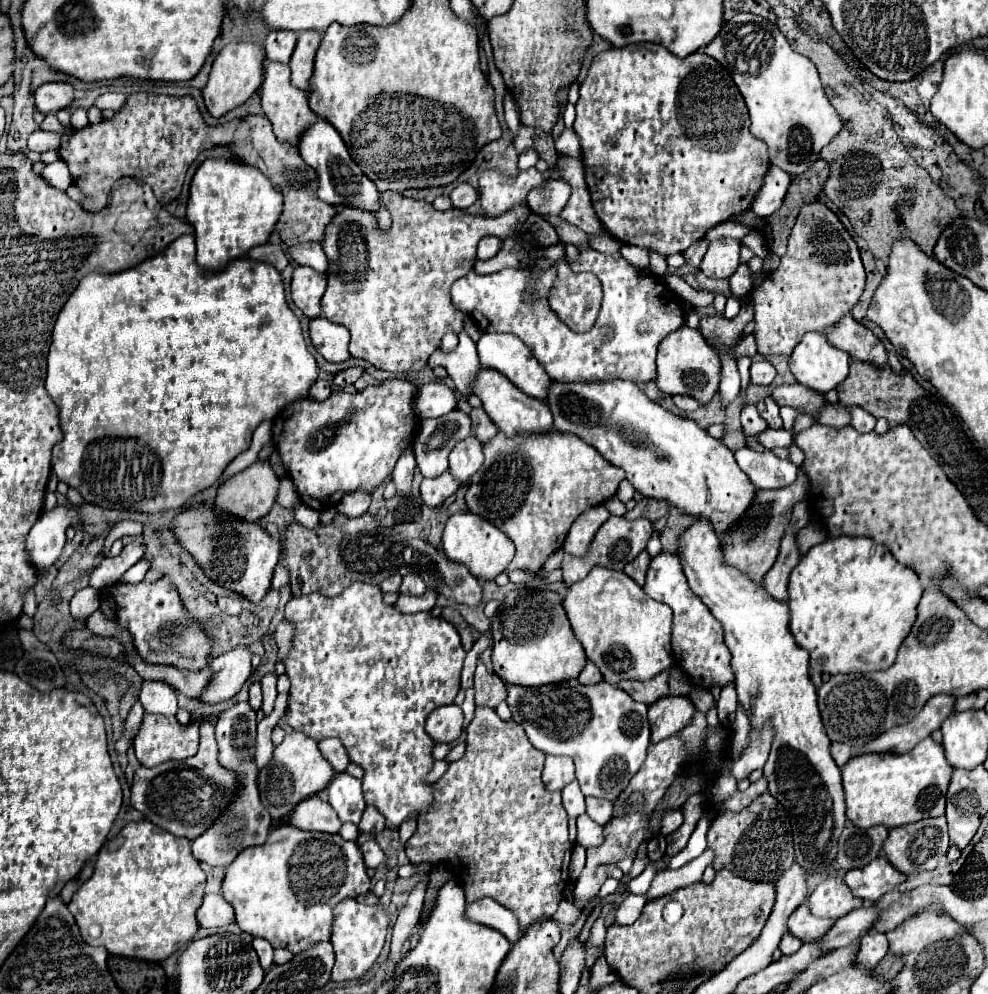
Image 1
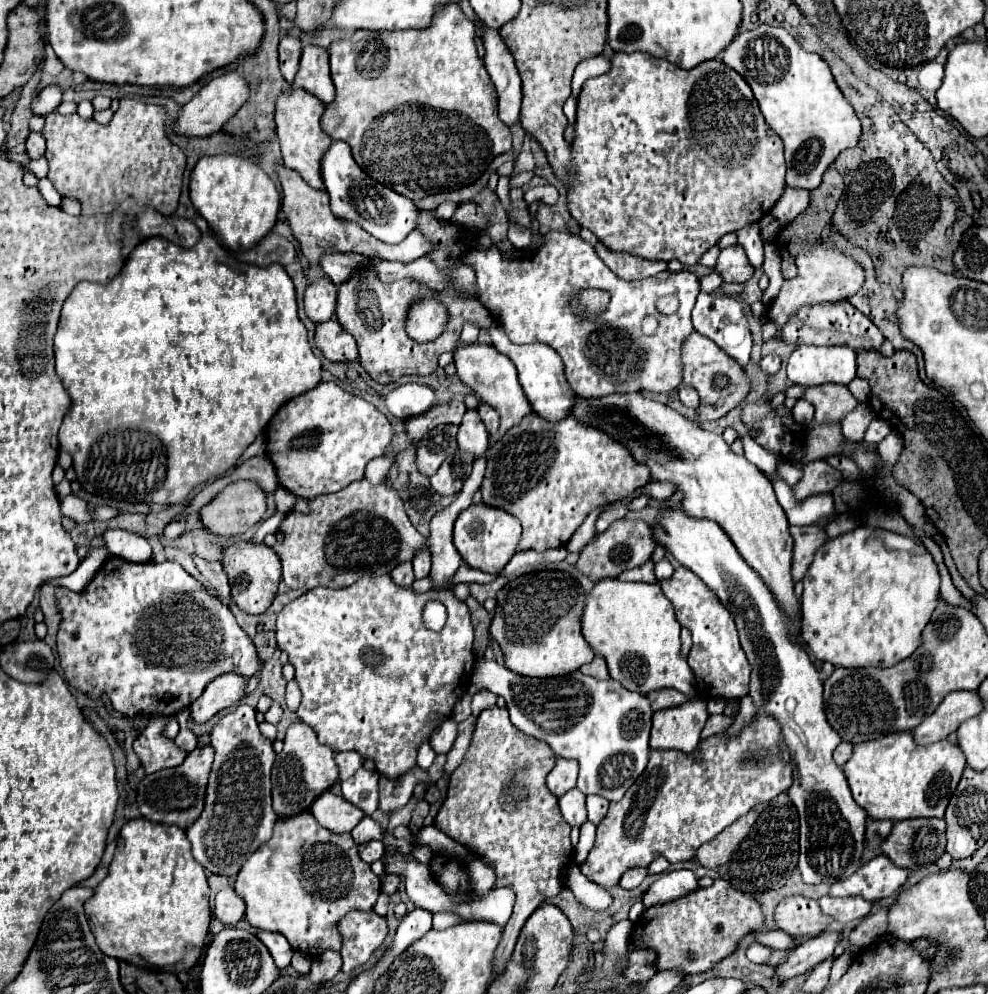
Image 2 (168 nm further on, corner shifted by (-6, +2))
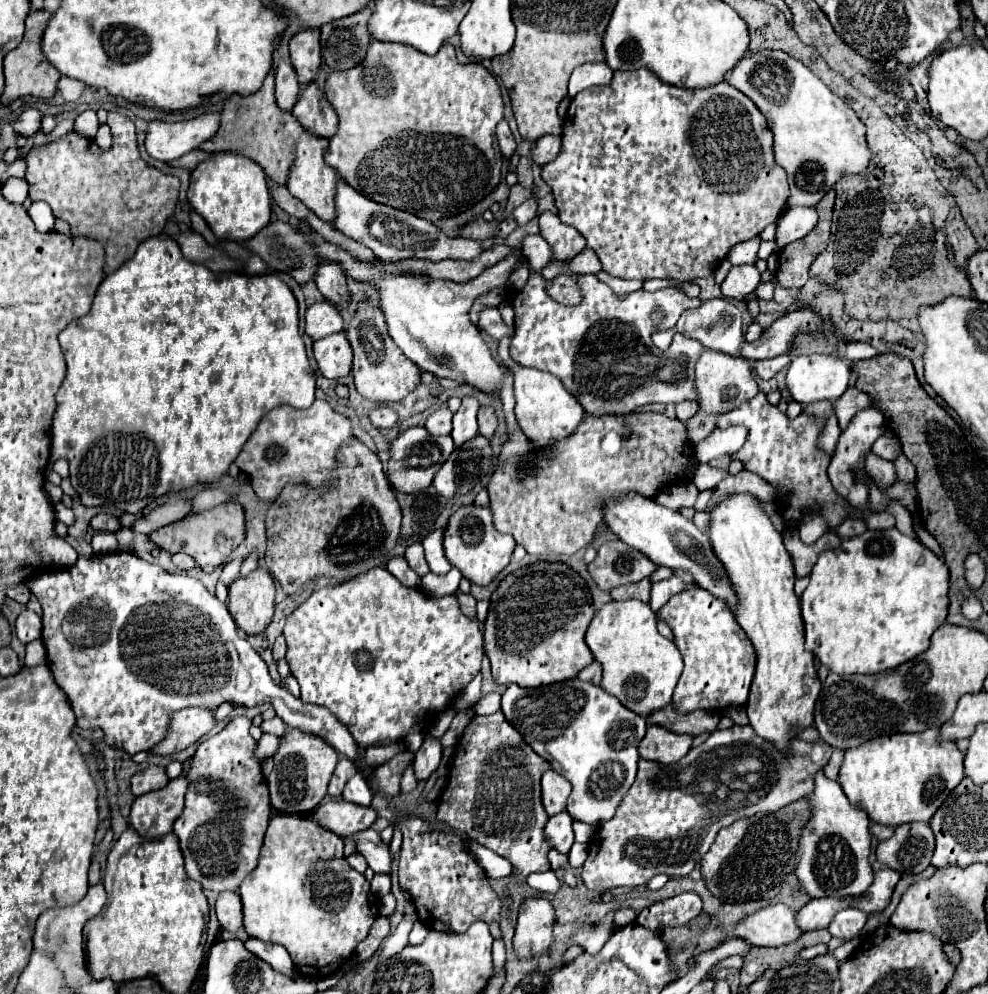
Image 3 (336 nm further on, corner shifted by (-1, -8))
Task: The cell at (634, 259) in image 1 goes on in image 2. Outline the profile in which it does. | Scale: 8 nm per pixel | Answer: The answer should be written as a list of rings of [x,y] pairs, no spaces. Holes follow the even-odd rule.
[[[595,245],[597,255],[605,261],[605,265],[617,273],[619,277],[625,277],[629,281],[633,279],[643,279],[643,277],[651,277],[655,273],[661,273],[667,269],[667,263],[661,261],[643,261],[641,257],[633,257],[629,253],[613,253],[611,249],[607,249],[605,245]]]

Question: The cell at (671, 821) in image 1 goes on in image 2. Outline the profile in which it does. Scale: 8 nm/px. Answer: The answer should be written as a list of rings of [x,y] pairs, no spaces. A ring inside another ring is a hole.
[[[771,717],[753,719],[741,735],[727,739],[727,743],[723,743],[723,737],[711,735],[699,743],[699,749],[703,751],[701,761],[693,761],[681,751],[651,751],[645,773],[641,773],[641,777],[631,785],[621,801],[609,805],[609,813],[597,825],[597,841],[589,851],[587,861],[581,865],[581,871],[587,875],[587,879],[603,887],[615,887],[619,885],[619,877],[627,869],[647,867],[657,855],[665,855],[669,863],[693,859],[695,851],[705,841],[711,841],[749,809],[759,803],[771,801],[791,785],[793,769],[789,751],[783,743],[777,721]]]

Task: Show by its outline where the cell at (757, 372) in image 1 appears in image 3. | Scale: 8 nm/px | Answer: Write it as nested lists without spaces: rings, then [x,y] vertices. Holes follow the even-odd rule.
[[[778,355],[772,359],[764,359],[764,361],[754,361],[754,371],[760,379],[770,379],[774,377],[780,369],[784,369],[790,363],[790,355]]]

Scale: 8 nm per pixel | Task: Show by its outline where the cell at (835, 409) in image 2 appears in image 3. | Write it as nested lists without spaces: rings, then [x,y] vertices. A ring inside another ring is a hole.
[[[850,387],[838,401],[834,401],[836,417],[838,417],[842,429],[848,427],[848,421],[854,417],[854,413],[858,409],[862,411],[862,409],[870,409],[870,407],[874,407],[874,399],[856,387]]]

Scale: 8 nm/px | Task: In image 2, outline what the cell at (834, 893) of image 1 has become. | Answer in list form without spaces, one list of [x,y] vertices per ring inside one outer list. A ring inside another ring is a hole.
[[[823,895],[819,899],[821,911],[829,917],[833,917],[839,923],[851,923],[857,919],[863,919],[871,911],[871,903],[861,897],[833,897]]]

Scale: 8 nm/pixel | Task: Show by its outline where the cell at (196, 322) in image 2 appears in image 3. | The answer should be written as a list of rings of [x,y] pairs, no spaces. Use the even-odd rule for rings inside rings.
[[[168,235],[146,239],[136,255],[118,267],[112,275],[106,275],[100,283],[92,309],[88,315],[72,321],[60,333],[60,345],[66,357],[66,377],[56,395],[56,413],[50,427],[51,463],[60,458],[70,463],[70,481],[78,491],[82,505],[86,507],[114,507],[126,513],[140,513],[148,501],[164,493],[178,493],[196,483],[212,483],[228,473],[230,463],[242,451],[246,439],[256,429],[262,415],[276,405],[292,405],[296,409],[310,407],[314,403],[316,377],[308,365],[306,347],[298,333],[298,303],[290,287],[272,273],[246,275],[246,273],[212,273],[204,265],[192,263],[180,255],[178,243]]]

